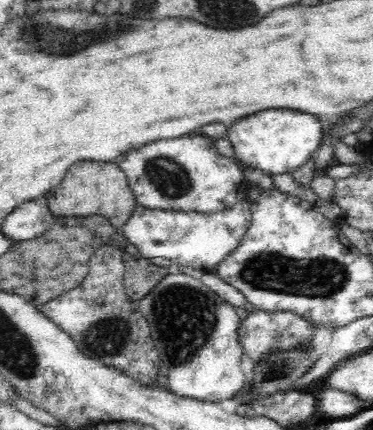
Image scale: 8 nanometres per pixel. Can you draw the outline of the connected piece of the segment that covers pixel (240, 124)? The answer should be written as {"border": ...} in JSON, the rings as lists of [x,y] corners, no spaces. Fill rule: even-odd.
{"border":[[[265,109],[260,113],[242,117],[228,125],[225,138],[230,142],[231,151],[243,169],[261,171],[266,175],[292,174],[318,148],[323,126],[310,113],[294,109]]]}

